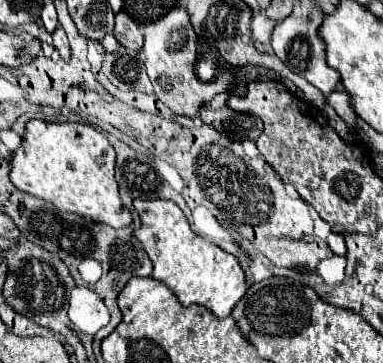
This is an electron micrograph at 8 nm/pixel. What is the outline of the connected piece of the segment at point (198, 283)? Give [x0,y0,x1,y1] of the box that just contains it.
[134,200,246,318]

